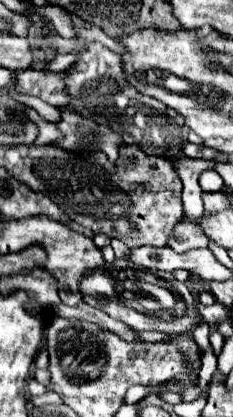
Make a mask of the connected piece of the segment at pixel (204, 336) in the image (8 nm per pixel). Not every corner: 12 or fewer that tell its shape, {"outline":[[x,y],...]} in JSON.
{"outline":[[197,327],[193,339],[201,353],[211,347],[209,327]]}

